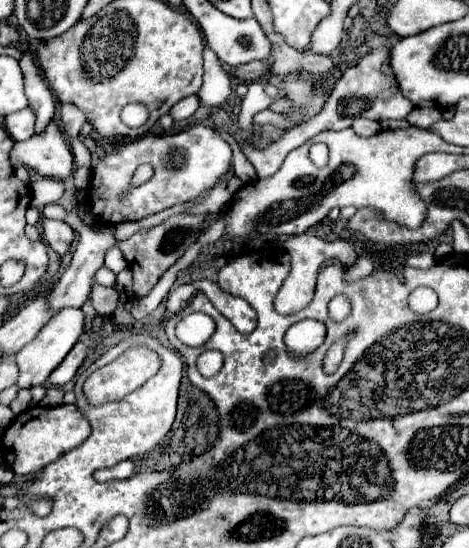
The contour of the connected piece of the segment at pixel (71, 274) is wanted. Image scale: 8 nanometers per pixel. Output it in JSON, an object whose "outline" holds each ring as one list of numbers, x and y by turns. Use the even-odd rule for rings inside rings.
{"outline":[[57,203,45,206,42,210,43,216,48,219,63,220,67,222,76,232,78,232,80,240,78,240,78,246,76,246,76,250,74,250,74,254,72,254,72,264,70,264,70,268,60,276,58,284,56,284,56,286,52,288,52,292,48,294,48,306,50,306,52,312,60,312,62,308,68,308,68,306,78,306,78,308,82,308,82,304,90,298,94,274,104,266,104,254,106,254,106,250,112,248,112,246,116,244,116,240,114,240,112,230,110,230,108,224,98,224,98,226,100,226,100,232,96,232,96,230,84,226,84,223,78,216,79,205,76,205,77,210,66,212,59,204,57,204,56,211,56,204]]}

